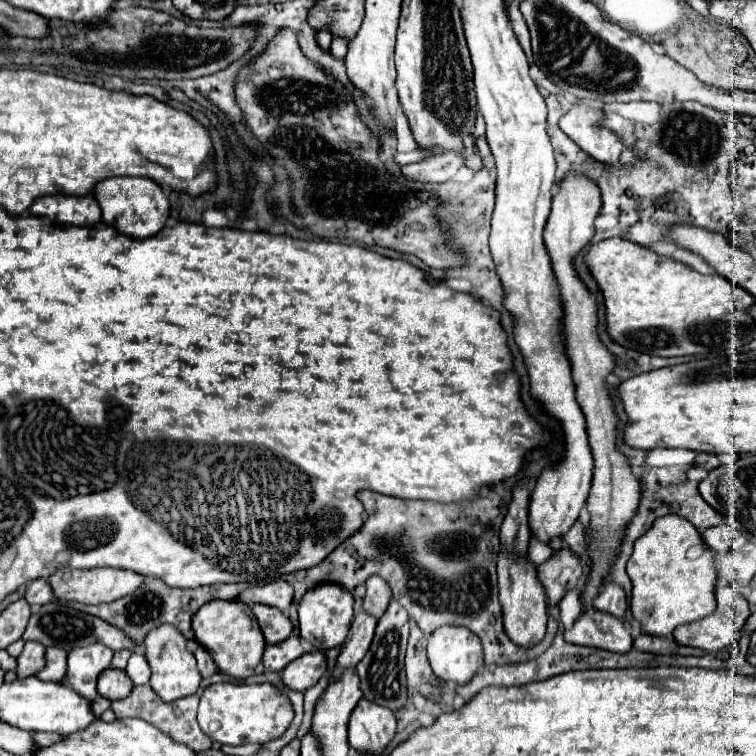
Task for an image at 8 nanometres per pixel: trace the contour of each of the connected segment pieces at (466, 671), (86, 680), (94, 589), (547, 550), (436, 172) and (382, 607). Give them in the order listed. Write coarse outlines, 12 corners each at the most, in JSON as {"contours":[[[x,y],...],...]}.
{"contours":[[[439,627],[427,645],[433,673],[467,685],[485,665],[469,629]],[[101,643],[69,651],[65,685],[95,699],[113,651]],[[63,567],[47,579],[57,599],[111,603],[145,577],[125,569]],[[529,543],[527,559],[537,567],[553,555],[553,549],[539,543]],[[445,151],[401,171],[413,181],[443,183],[467,157]],[[367,579],[363,609],[381,619],[391,603],[391,587]]]}

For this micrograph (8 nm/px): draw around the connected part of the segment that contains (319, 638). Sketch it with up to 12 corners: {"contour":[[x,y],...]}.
{"contour":[[323,583],[299,601],[301,637],[321,651],[345,643],[353,597]]}

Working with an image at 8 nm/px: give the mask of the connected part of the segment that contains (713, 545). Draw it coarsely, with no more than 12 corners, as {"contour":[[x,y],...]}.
{"contour":[[731,527],[703,531],[707,547],[719,555],[732,548]]}

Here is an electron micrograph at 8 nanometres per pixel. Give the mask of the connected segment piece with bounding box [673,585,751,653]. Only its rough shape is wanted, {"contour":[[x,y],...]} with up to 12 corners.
{"contour":[[717,585],[717,609],[673,631],[679,645],[715,653],[739,639],[751,605]]}

